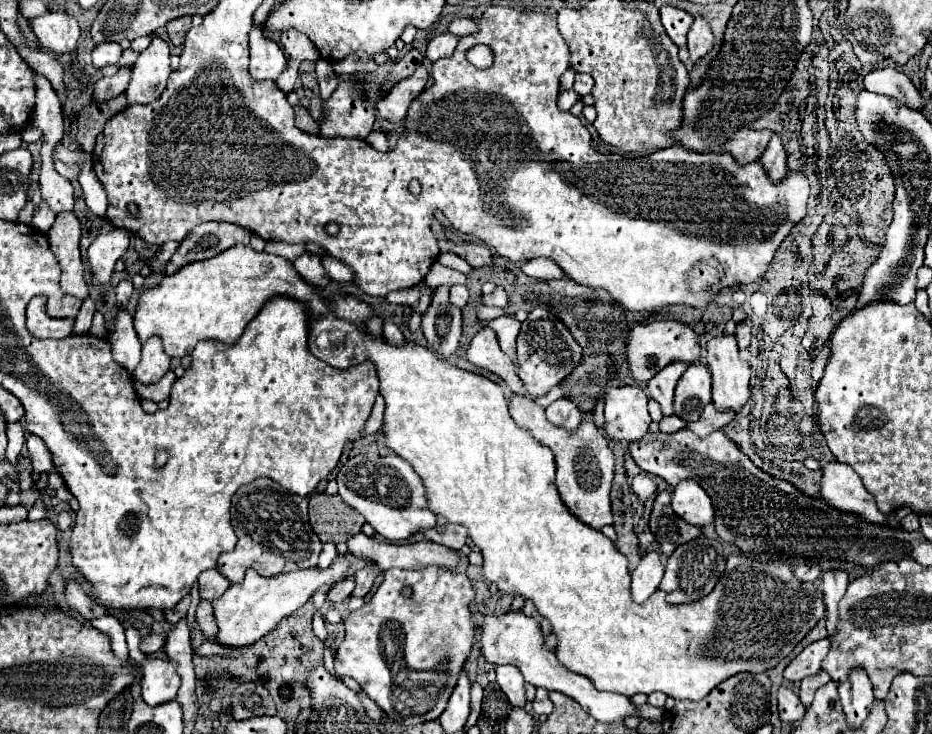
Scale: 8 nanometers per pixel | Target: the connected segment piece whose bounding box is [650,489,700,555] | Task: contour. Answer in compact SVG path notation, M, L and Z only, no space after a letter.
M666 489L664 493L658 493L652 507L652 515L650 515L652 535L658 539L664 555L672 555L672 551L678 545L684 545L700 535L700 527L688 525L684 519L676 517L670 505L670 499L672 499L670 489Z

